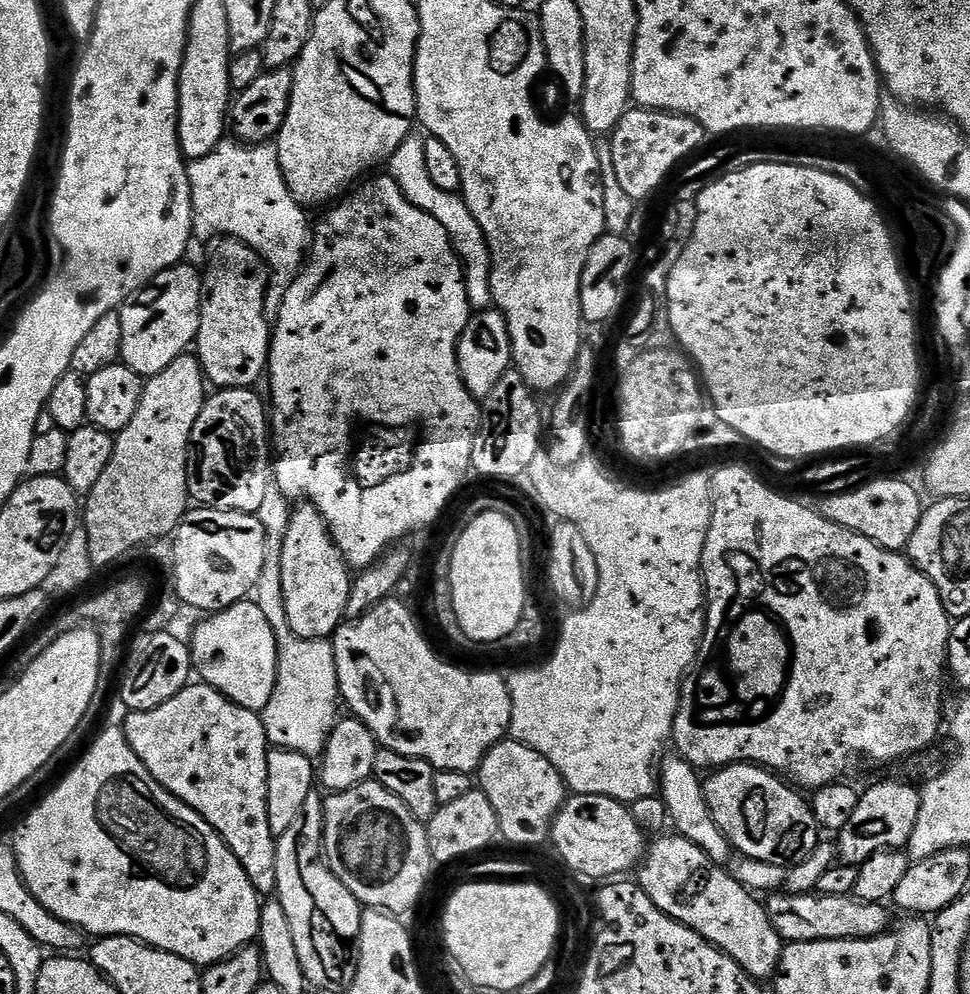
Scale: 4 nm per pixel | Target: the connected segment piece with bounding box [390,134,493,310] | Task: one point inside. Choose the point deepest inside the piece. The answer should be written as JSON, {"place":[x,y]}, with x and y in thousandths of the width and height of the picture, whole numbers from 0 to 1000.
{"place":[421,165]}

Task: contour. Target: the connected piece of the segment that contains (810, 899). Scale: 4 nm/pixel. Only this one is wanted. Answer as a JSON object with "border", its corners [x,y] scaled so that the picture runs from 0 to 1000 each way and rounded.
{"border":[[[803,897],[790,905],[792,923],[811,949],[849,946],[896,946],[916,935],[914,912],[908,909],[893,909],[877,900],[854,900],[845,898],[815,899]]]}

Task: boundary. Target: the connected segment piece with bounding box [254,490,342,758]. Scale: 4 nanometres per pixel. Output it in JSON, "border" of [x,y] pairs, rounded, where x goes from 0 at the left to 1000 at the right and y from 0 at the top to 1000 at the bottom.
{"border":[[[278,493],[274,497],[266,516],[276,537],[276,560],[270,581],[264,588],[262,607],[268,611],[270,618],[274,618],[287,650],[285,693],[272,711],[270,723],[277,749],[330,763],[334,760],[334,752],[338,749],[340,738],[345,734],[347,723],[352,719],[353,701],[341,643],[307,642],[307,638],[303,638],[299,631],[299,622],[295,622],[289,562],[293,538],[299,529],[301,517],[297,500],[288,493]]]}

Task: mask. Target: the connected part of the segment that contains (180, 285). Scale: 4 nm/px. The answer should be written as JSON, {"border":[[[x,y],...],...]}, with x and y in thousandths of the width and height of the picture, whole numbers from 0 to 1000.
{"border":[[[187,264],[159,280],[145,294],[128,303],[123,311],[126,320],[126,356],[124,361],[143,378],[167,376],[179,360],[199,349],[206,331],[206,301],[210,299],[207,271]]]}

